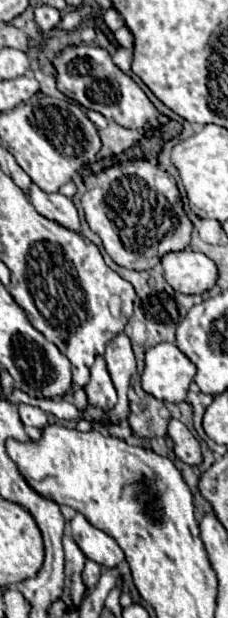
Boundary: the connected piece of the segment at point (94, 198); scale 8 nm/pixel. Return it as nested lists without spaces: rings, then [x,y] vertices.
[[[129,160],[123,164],[115,164],[97,174],[95,188],[87,190],[81,196],[81,206],[85,212],[85,220],[89,228],[101,238],[103,248],[113,258],[115,264],[129,270],[149,270],[153,268],[161,256],[173,250],[183,250],[191,238],[191,222],[183,210],[183,202],[175,184],[175,178],[161,170],[157,164],[147,160]]]

